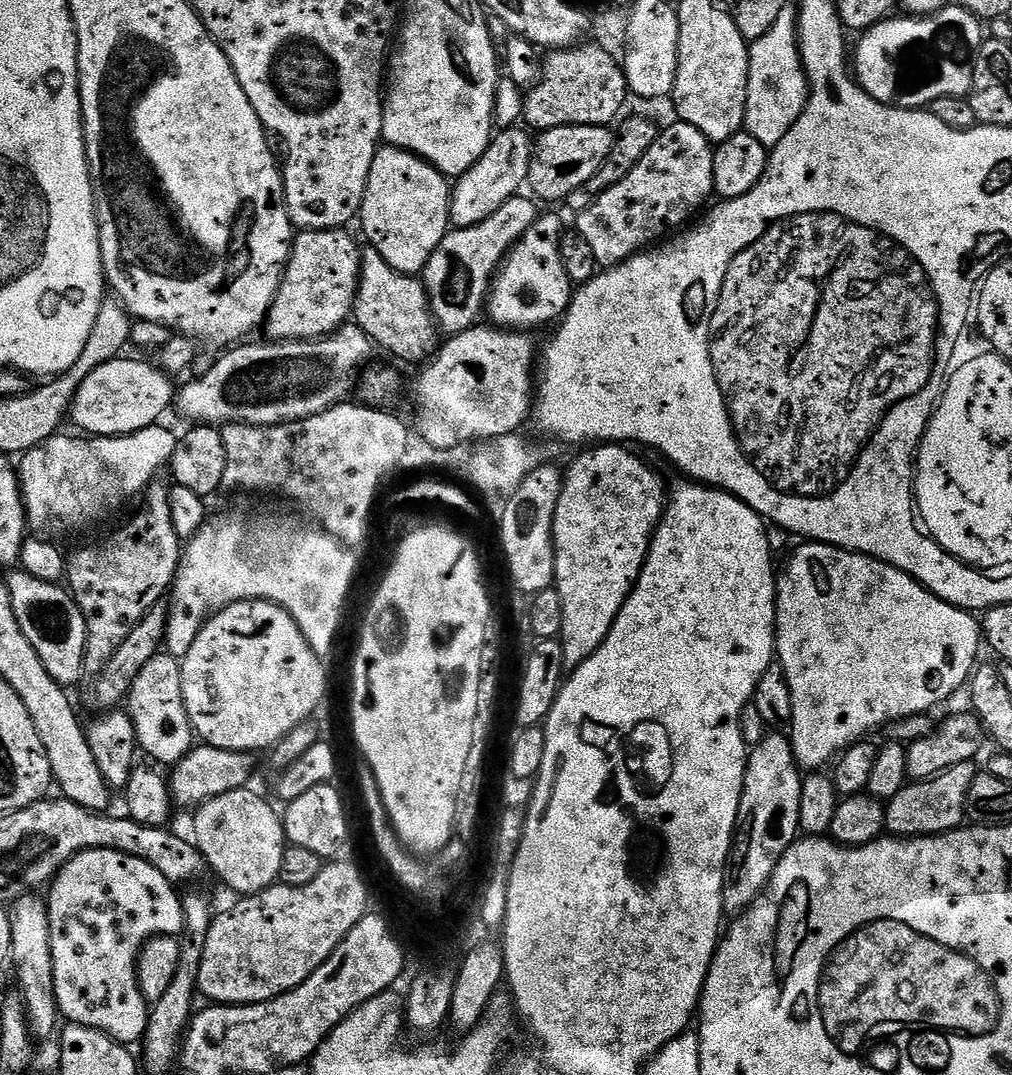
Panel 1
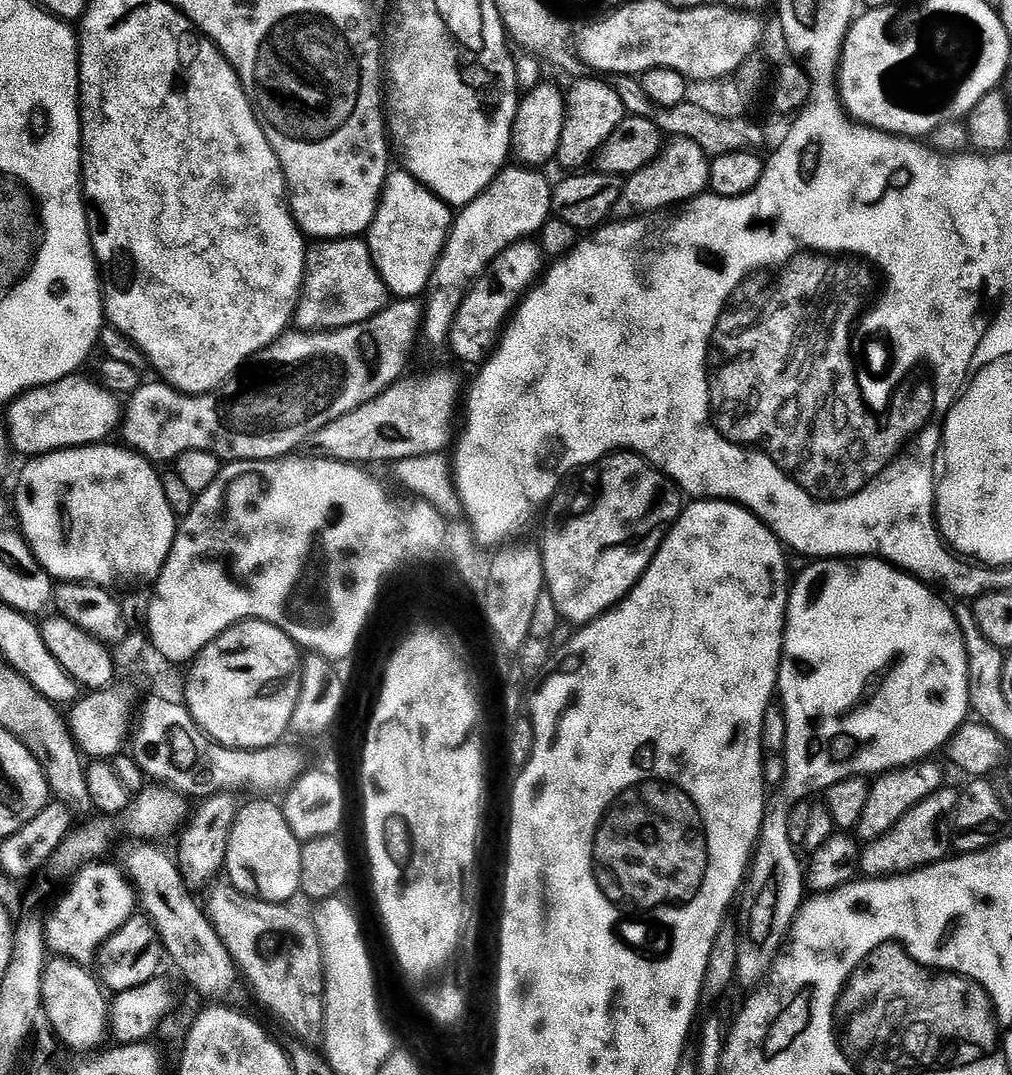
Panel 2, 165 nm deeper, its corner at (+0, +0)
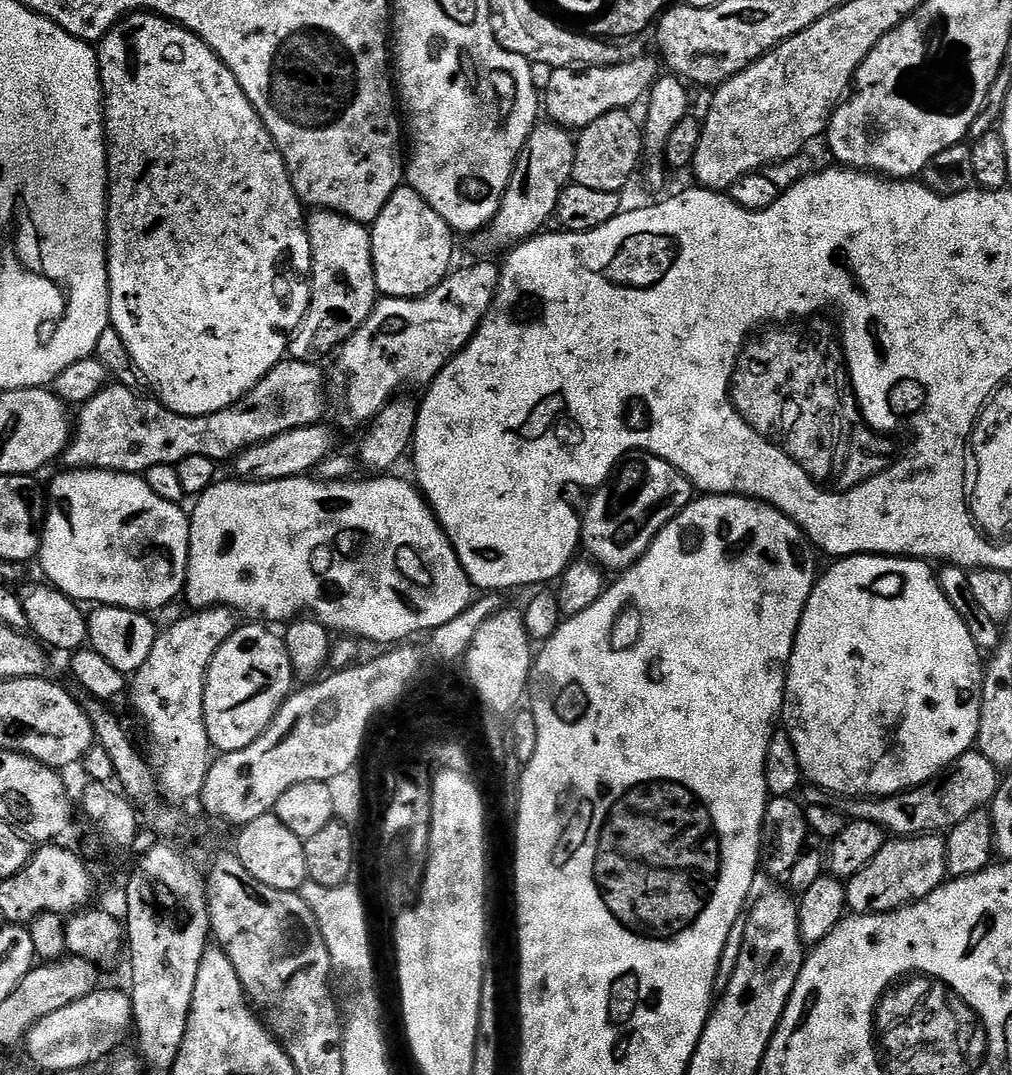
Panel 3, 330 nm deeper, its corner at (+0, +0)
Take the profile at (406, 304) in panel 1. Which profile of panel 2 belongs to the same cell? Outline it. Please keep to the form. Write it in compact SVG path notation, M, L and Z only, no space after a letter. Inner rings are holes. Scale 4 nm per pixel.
M367 239L325 240L313 243L307 249L304 287L300 289L300 302L294 317L295 327L299 331L349 328L374 318L389 303L389 290L372 261Z

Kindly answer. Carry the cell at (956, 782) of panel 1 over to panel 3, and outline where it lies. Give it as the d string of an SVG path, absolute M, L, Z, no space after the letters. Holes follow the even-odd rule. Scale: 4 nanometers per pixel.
M916 834L913 840L892 840L881 843L880 848L864 865L860 872L851 877L846 884L846 902L856 914L867 913L871 908L883 907L891 892L899 890L903 884L912 884L915 880L925 880L928 886L936 886L945 879L948 849L946 840L932 834Z

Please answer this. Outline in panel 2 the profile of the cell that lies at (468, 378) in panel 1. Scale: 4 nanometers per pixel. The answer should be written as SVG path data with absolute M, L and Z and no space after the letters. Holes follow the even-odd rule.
M444 368L425 376L410 376L397 380L382 395L318 430L314 437L315 451L329 460L361 466L443 453L444 447L454 440L452 423L456 420L456 403L462 400L460 380Z

